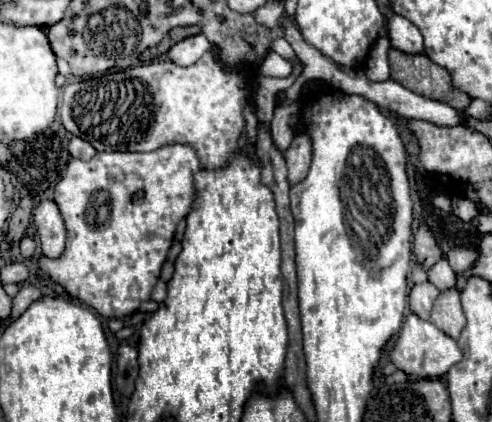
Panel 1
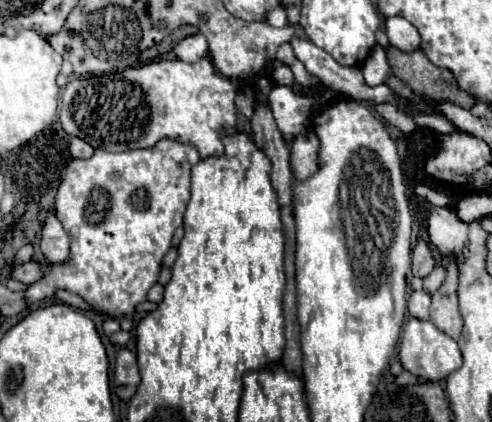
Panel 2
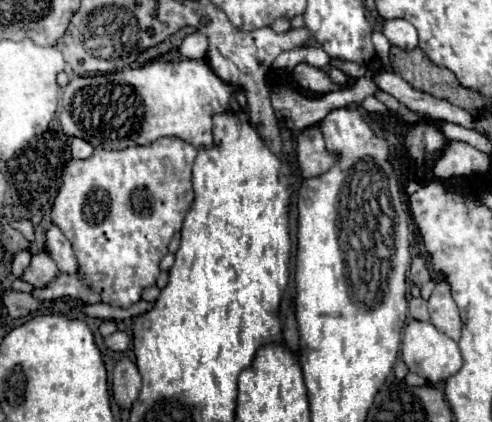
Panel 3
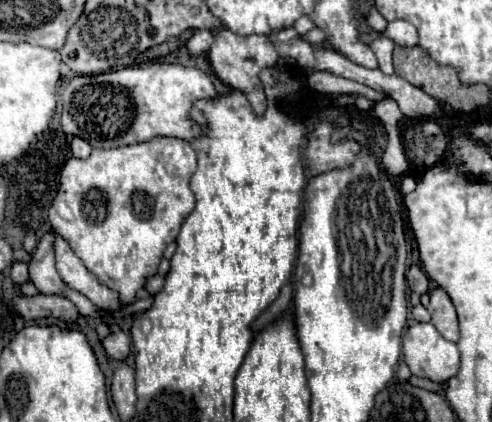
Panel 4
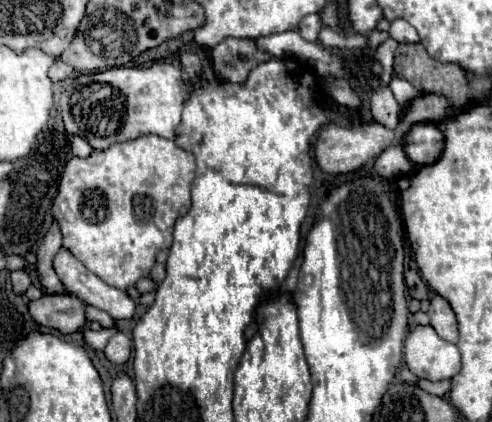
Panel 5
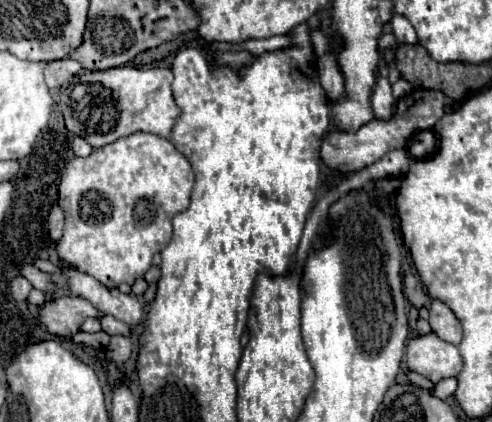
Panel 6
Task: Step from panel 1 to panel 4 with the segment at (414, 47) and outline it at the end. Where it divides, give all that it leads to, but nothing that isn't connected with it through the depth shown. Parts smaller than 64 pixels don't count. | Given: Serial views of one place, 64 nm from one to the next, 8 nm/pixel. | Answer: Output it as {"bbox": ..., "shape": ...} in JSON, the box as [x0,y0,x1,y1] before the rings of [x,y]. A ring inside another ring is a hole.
{"bbox":[384,20,418,46],"shape":[[[392,20],[388,22],[384,36],[390,38],[392,42],[400,44],[400,46],[416,46],[418,44],[418,32],[416,28],[406,22],[406,20]]]}

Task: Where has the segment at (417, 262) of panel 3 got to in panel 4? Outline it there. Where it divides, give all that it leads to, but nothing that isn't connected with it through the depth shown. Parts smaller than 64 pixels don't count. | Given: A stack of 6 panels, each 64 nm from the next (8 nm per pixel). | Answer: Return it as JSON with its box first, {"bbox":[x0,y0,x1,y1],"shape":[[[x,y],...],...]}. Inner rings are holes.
{"bbox":[406,264,430,294],"shape":[[[412,264],[410,266],[410,270],[406,274],[406,280],[408,280],[408,286],[410,286],[412,292],[422,294],[422,292],[426,292],[430,288],[430,278],[422,270],[422,266],[418,266],[418,264]]]}

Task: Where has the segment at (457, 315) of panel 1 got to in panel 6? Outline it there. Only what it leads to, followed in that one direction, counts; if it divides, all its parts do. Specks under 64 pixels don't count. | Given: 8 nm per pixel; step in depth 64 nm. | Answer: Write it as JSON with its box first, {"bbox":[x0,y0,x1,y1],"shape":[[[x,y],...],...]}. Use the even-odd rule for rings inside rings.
{"bbox":[430,300,462,346],"shape":[[[432,300],[430,306],[430,326],[436,336],[440,336],[444,342],[450,342],[454,346],[460,344],[462,340],[462,326],[454,312],[440,300]]]}

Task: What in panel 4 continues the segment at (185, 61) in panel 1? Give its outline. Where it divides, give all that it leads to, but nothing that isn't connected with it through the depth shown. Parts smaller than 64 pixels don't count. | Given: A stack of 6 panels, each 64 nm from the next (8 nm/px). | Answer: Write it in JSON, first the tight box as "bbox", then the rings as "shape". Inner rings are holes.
{"bbox":[186,30,214,58],"shape":[[[196,30],[192,34],[192,38],[186,42],[188,54],[194,56],[194,58],[202,56],[202,54],[206,54],[210,50],[212,42],[214,42],[214,34],[212,32],[208,32],[208,30]]]}

